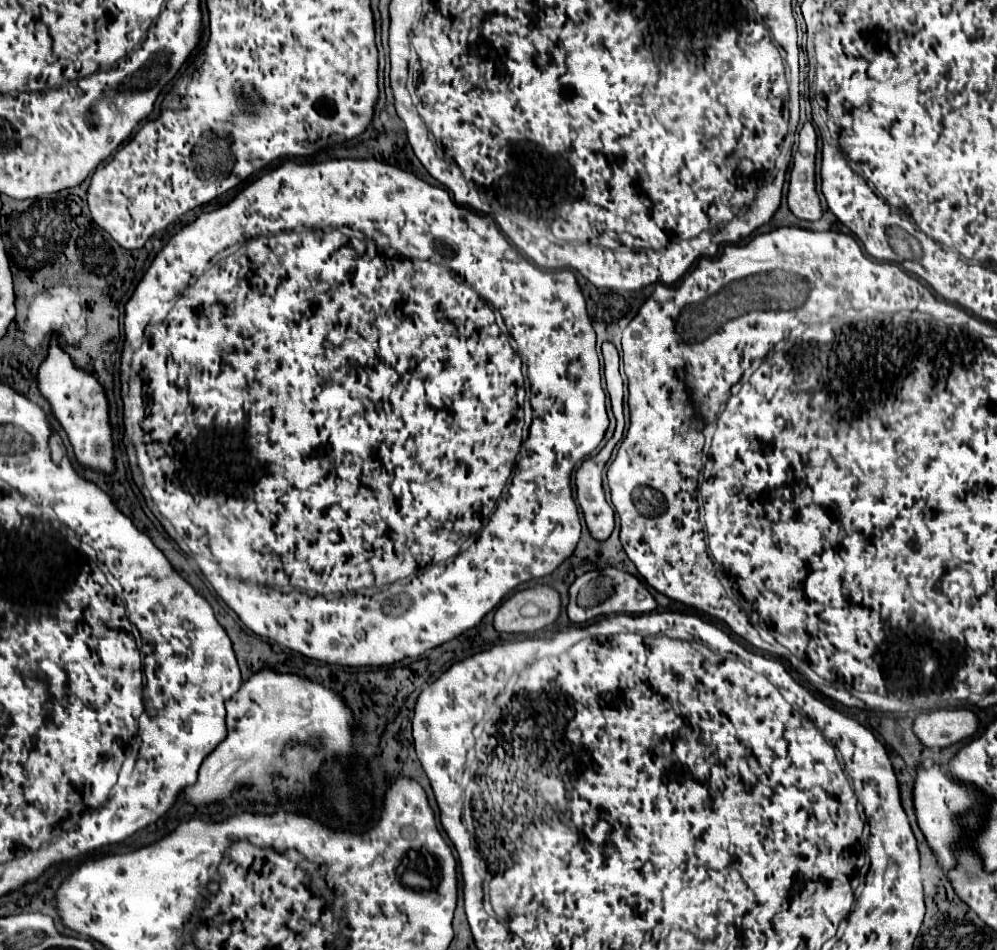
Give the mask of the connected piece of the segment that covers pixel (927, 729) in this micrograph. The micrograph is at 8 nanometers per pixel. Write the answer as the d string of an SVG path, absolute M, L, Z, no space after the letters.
M937 709L921 713L913 721L913 733L927 749L941 749L977 731L977 717L969 709Z

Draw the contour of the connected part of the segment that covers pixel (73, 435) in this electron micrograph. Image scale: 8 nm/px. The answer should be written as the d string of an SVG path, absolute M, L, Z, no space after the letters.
M55 337L51 339L47 359L39 367L37 381L39 381L41 395L47 397L47 401L51 403L53 415L59 419L59 423L67 431L77 461L95 469L95 471L113 473L115 465L113 465L109 405L107 405L107 397L105 397L101 383L91 373L77 369L71 363L69 355L63 349L57 347Z

